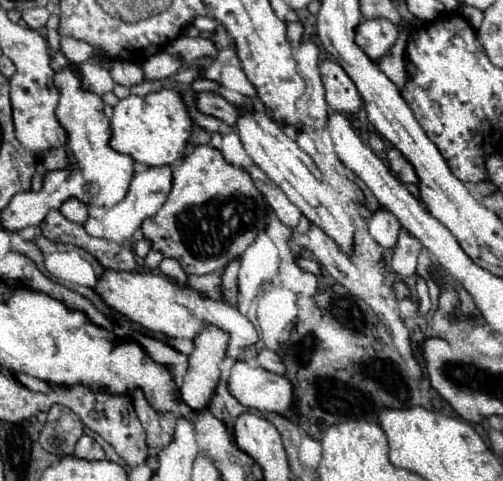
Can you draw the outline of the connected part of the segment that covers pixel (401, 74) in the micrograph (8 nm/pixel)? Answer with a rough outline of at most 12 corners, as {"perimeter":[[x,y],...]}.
{"perimeter":[[401,32],[393,48],[381,56],[377,68],[397,86],[405,86],[405,44]]}

